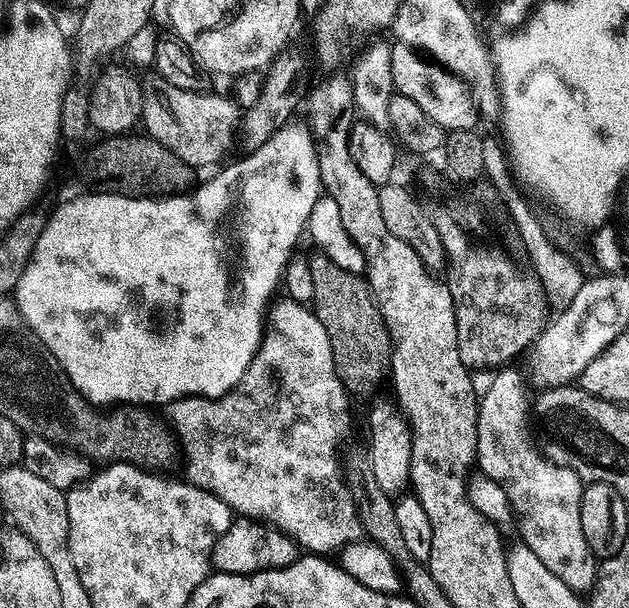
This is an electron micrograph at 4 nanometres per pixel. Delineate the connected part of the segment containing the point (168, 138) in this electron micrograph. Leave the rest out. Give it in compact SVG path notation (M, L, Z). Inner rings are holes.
M161 75L144 77L144 112L142 129L153 137L166 151L174 151L182 163L193 167L200 165L219 166L225 160L228 148L232 145L232 136L237 136L242 113L231 96L219 97L213 91L196 92L176 87ZM221 160L221 161L220 161ZM220 161L220 162L219 162Z

